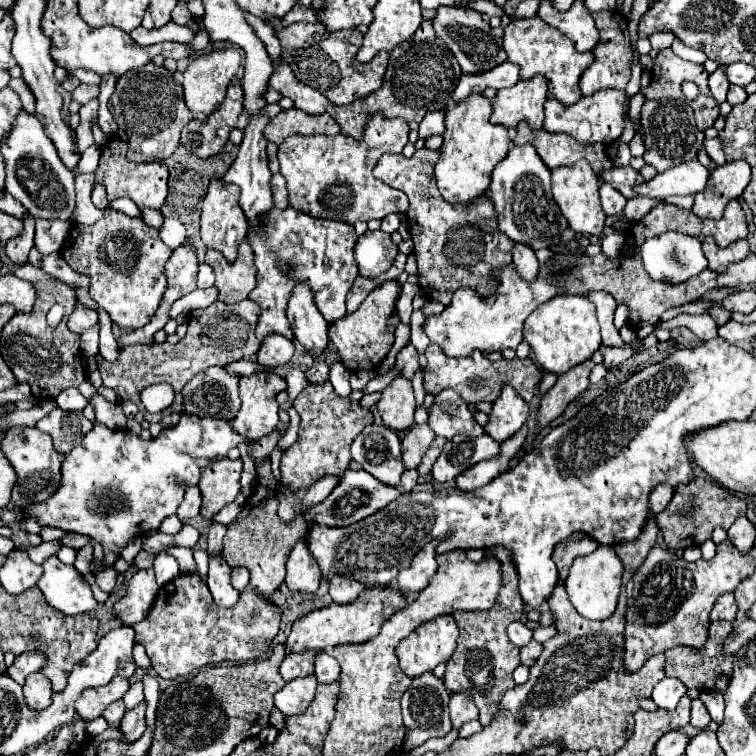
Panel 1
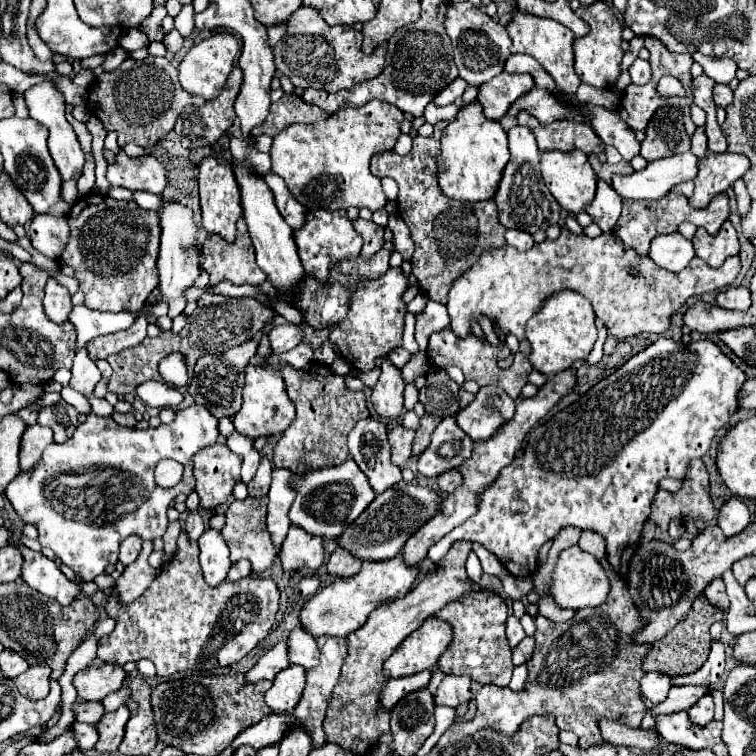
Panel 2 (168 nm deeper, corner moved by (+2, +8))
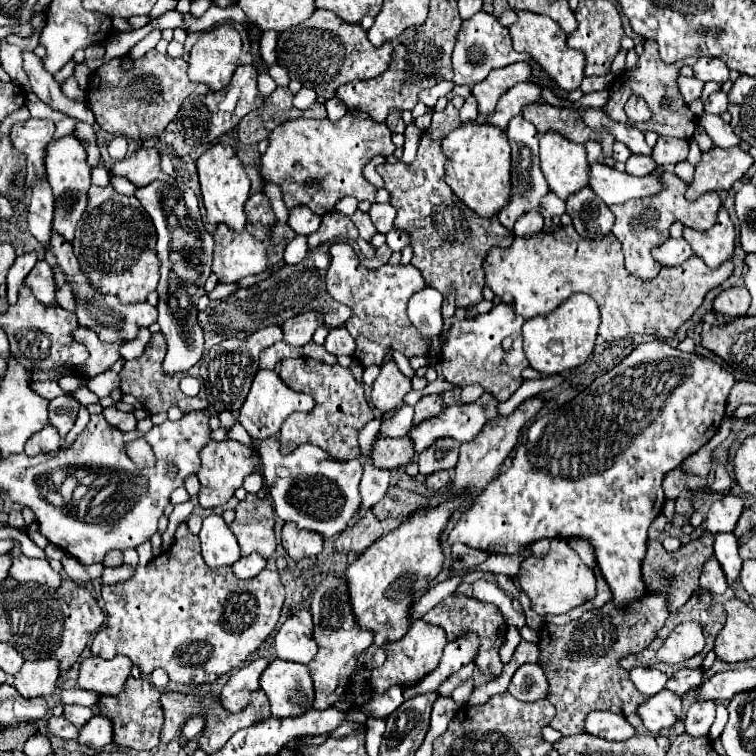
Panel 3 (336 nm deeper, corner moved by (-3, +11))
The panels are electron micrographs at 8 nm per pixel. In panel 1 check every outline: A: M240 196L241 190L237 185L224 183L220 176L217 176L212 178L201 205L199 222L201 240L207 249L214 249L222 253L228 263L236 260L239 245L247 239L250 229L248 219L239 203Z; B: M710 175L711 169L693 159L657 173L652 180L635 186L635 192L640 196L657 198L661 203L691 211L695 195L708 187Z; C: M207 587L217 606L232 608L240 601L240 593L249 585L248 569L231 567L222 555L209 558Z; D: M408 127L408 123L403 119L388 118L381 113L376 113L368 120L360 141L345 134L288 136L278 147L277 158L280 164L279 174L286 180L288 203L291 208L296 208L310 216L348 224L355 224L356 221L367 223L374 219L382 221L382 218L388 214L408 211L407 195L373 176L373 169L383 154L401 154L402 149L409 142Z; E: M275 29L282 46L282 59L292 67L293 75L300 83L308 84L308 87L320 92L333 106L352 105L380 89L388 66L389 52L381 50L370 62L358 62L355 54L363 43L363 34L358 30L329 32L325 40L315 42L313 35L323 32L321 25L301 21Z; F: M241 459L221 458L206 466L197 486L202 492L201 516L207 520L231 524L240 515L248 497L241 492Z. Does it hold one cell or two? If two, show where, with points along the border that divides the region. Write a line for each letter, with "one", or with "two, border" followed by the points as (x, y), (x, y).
A: one
B: two, border (694, 195), (674, 194), (667, 196), (661, 201)
C: two, border (232, 567), (230, 582), (240, 592)
D: one
E: one
F: two, border (240, 491), (232, 501), (227, 503), (212, 518), (213, 520)

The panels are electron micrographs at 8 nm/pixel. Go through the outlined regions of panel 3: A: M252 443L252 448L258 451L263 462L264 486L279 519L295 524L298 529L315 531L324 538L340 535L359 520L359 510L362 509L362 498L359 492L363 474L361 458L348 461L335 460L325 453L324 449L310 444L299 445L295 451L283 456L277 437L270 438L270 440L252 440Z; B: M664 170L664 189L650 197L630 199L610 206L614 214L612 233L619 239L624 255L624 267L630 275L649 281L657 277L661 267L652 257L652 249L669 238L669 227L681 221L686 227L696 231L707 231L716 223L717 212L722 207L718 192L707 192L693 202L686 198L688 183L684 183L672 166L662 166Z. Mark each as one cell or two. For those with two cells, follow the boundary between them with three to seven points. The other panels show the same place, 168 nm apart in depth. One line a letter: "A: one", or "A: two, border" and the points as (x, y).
A: one
B: one

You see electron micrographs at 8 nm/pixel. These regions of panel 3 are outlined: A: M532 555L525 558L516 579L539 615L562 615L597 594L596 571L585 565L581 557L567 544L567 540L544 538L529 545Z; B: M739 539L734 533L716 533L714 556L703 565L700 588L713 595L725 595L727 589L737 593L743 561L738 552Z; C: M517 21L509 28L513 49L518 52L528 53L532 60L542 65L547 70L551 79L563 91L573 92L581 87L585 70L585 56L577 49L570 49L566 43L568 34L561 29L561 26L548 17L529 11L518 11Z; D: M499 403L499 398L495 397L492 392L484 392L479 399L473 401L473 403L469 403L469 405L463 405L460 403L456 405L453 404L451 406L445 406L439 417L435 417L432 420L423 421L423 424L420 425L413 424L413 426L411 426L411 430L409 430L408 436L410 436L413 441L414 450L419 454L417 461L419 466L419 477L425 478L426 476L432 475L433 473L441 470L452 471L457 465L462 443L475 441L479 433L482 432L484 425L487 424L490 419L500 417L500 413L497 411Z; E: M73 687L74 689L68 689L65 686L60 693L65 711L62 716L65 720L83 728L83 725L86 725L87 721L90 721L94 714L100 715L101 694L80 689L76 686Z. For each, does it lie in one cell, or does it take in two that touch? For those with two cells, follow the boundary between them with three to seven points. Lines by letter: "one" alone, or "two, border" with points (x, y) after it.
A: two, border (552, 538), (549, 543), (550, 548), (546, 554), (543, 556), (532, 555)
B: two, border (714, 555), (724, 573), (728, 587)
C: one
D: two, border (461, 443), (451, 436), (442, 436), (419, 454)
E: two, border (64, 705), (67, 703), (79, 703), (88, 706), (94, 713)

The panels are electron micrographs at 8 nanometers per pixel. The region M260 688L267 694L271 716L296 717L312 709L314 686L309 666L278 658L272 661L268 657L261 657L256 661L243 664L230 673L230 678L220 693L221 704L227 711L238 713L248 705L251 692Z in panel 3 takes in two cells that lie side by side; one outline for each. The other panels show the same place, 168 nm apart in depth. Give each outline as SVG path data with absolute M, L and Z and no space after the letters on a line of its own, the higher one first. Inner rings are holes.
M268 657L258 658L248 664L243 664L230 673L230 678L220 693L221 704L227 711L238 713L250 701L251 692L260 689L263 671L271 664Z
M271 660L261 676L260 688L267 694L271 716L296 717L312 709L314 686L308 665Z

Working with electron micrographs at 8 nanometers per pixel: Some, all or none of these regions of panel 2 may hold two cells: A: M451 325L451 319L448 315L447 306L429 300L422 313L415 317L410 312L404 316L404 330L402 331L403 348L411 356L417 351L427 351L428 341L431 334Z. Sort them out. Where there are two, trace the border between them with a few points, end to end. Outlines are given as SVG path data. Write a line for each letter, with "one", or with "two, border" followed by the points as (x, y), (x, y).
A: two, border (416, 317), (414, 340), (419, 348)

